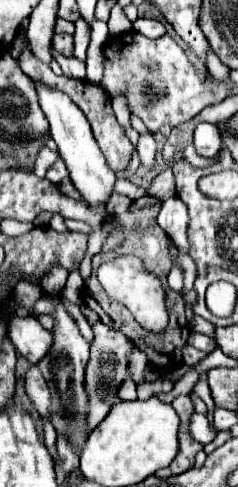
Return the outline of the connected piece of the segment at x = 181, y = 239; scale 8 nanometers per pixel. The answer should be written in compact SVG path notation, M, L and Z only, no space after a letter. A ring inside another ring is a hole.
M168 198L162 202L162 210L158 214L160 228L168 234L168 238L178 246L182 254L188 254L188 208L180 198Z

